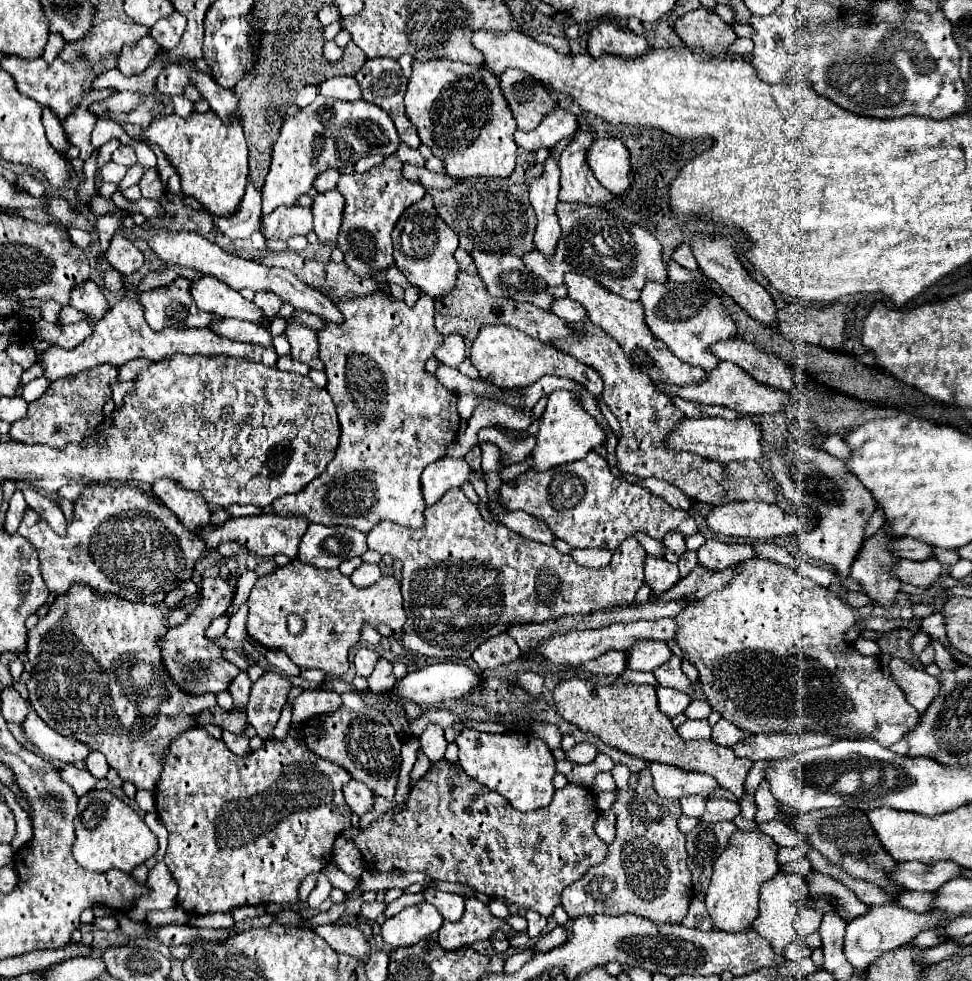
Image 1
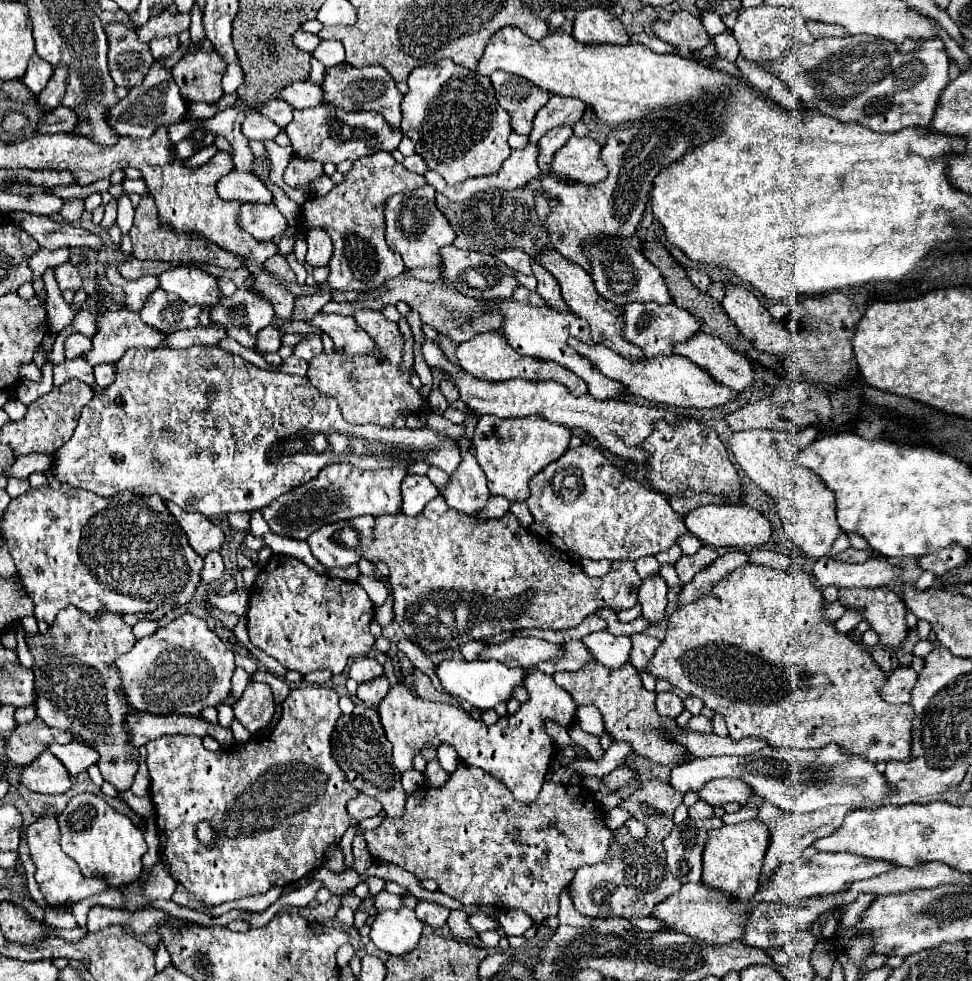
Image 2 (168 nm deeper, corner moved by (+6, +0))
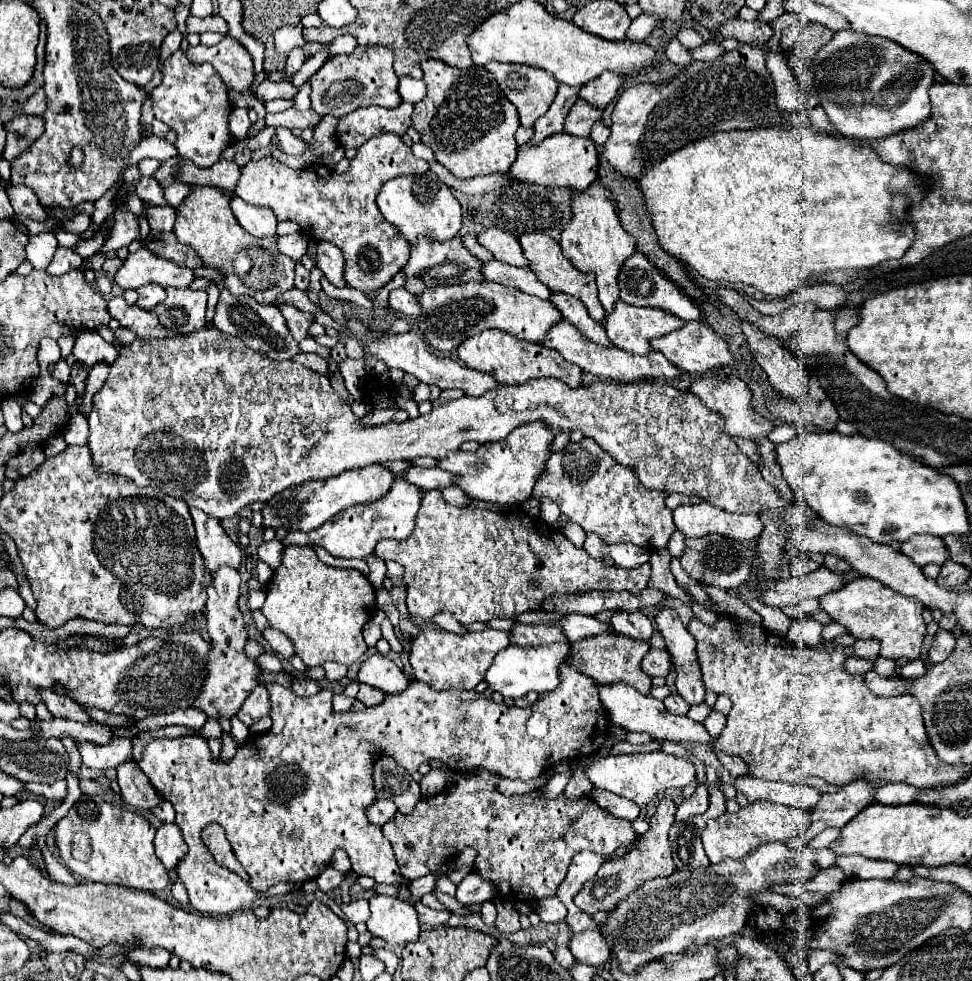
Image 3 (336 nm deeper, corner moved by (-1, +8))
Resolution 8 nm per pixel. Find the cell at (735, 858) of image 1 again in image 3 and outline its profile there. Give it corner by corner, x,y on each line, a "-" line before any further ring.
753,802
737,810
735,814
723,814
717,820
709,820
701,834
701,840
711,864
719,864
725,858
743,860
761,844
777,842
777,840
783,842
791,836
803,834
809,824
811,824
811,818
809,818
809,812
805,810
797,810
797,808
789,808
789,806
781,806
773,802

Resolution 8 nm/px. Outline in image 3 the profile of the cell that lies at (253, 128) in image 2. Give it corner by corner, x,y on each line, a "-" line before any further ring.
289,108
281,114
267,114
265,116
265,122
267,126
273,126
273,128
309,128
309,126
315,126
317,122
321,120
319,114
315,114
313,110
295,110
295,108

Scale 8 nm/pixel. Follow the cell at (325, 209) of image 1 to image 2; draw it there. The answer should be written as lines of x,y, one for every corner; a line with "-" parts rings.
312,230
308,236
308,256
306,262
316,268
316,266
328,266
332,258
332,242
330,236
322,230

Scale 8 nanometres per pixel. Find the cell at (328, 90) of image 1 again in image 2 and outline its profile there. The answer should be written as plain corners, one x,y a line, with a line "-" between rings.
292,82
290,86
278,92
278,98
288,102
292,108
310,108
310,106
322,104
322,90
320,90
320,84

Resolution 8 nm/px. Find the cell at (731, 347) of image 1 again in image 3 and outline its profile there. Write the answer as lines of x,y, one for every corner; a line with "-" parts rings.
687,322
681,330
675,330
675,332
669,332
665,334
663,338
655,338
651,340
651,346
659,352
665,354
665,358
669,362
673,362
677,368
681,368
683,372
689,372
689,374
697,374
697,376
703,376
703,374
709,374
709,372
717,372
729,364
733,364
733,354
729,352
729,346
723,338
719,338
715,334
715,330
707,324
707,322

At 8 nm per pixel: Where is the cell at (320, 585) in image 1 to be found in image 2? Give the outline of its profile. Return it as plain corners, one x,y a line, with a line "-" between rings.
274,554
260,570
256,584
250,588
248,634
252,644
264,650
268,656
276,658
286,670
296,670
302,674
314,672
318,668
326,668
332,674
340,674
350,658
366,656
374,646
374,636
370,634
372,618
374,604
358,582
318,574
292,556

